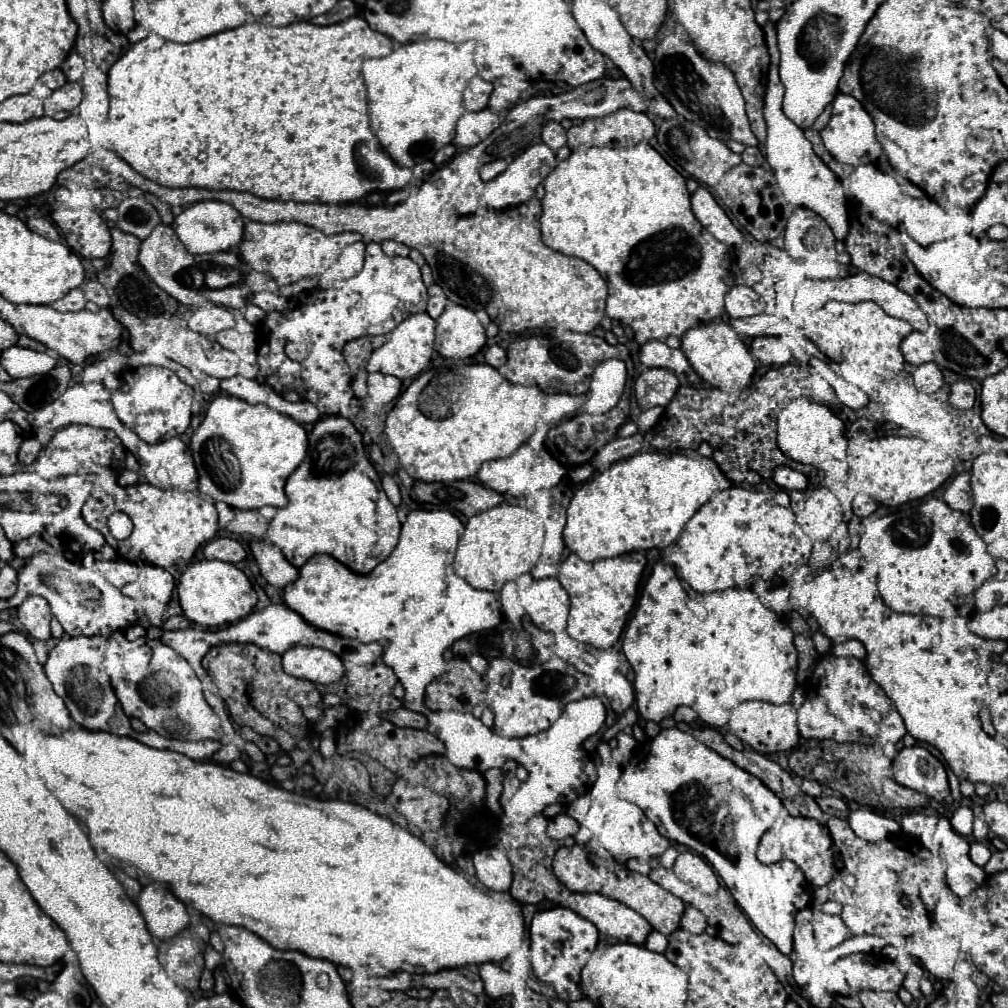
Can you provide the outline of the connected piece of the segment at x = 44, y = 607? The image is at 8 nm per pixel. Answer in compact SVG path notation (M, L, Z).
M28 596L18 606L18 620L22 622L24 630L32 634L36 640L48 640L50 638L50 620L52 612L48 602L42 596Z

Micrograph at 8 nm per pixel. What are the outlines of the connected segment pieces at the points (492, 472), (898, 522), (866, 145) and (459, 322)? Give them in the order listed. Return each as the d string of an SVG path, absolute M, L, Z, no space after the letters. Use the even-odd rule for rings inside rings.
M522 444L512 456L484 462L478 470L478 480L502 496L520 498L528 486L534 458L536 452L528 444Z
M934 496L902 514L868 520L866 532L872 542L872 558L878 562L880 596L896 612L968 616L974 612L974 590L997 572L996 560L986 552L968 514L952 510Z
M838 92L834 102L832 102L832 118L830 122L824 126L824 130L820 132L826 150L840 160L842 164L850 164L850 166L858 166L858 164L876 164L876 160L882 156L882 146L876 140L874 134L874 122L872 118L866 114L866 110L862 108L862 104L844 92Z
M448 304L436 320L436 350L446 358L470 358L486 344L478 316L460 304Z

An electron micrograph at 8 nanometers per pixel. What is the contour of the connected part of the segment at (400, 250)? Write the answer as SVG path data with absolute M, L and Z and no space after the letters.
M394 240L382 242L382 250L388 256L408 256L410 254L410 248L406 244L400 244L400 242L394 242Z

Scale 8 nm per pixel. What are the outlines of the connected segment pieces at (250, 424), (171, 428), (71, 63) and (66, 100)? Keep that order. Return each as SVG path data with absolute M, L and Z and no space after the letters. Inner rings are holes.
M218 393L209 403L204 422L194 432L190 444L198 470L198 492L240 510L262 508L266 504L286 506L286 480L302 464L306 448L308 434L290 416L264 404L248 404L236 396Z
M160 366L126 368L118 378L118 388L112 392L112 404L120 422L148 444L184 434L192 420L192 400L194 390L174 372Z
M72 50L70 56L62 64L62 70L66 72L68 80L80 80L82 74L84 74L84 60L82 60L82 56L76 50Z
M66 82L62 88L54 90L50 98L44 100L44 110L46 116L54 116L54 112L58 110L66 110L66 112L74 112L76 106L82 102L84 92L80 82Z

